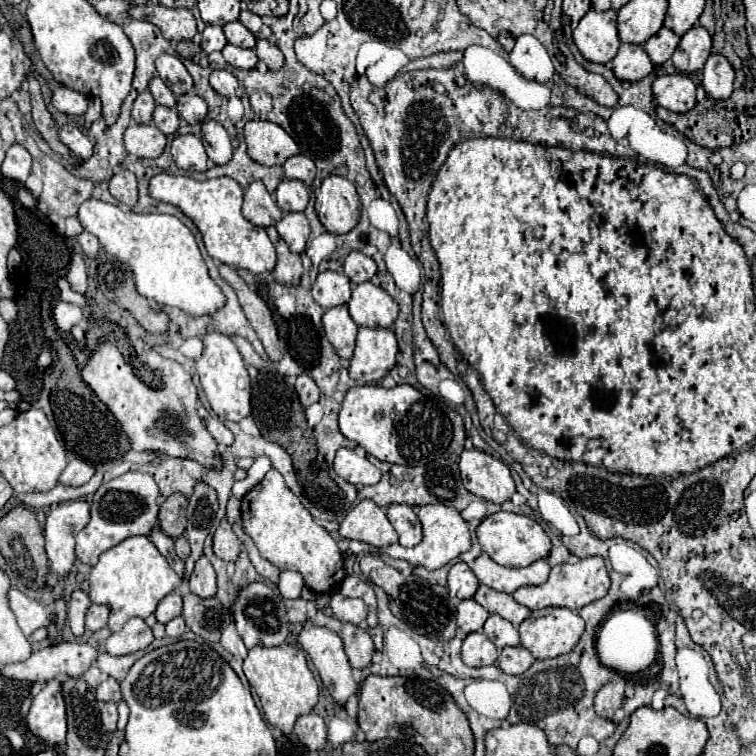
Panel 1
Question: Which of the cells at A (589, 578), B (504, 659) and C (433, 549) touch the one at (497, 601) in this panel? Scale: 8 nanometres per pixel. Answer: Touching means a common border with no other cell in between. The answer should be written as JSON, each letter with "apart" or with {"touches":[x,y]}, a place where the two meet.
{"A":{"touches":[520,603]},"B":"apart","C":"apart"}

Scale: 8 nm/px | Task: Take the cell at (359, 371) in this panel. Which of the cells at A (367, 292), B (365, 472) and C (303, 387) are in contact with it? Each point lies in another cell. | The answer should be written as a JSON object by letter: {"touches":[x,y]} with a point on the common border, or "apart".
{"A":{"touches":[375,327]},"B":"apart","C":"apart"}

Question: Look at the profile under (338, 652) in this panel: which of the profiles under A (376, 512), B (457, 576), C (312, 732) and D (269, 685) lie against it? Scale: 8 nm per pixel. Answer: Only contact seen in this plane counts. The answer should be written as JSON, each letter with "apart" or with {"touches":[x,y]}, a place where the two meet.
{"A":"apart","B":"apart","C":"apart","D":{"touches":[311,665]}}

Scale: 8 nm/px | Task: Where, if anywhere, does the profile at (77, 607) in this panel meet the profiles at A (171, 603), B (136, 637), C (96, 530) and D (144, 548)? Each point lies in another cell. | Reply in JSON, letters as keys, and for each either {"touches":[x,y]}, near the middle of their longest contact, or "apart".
{"A":"apart","B":"apart","C":"apart","D":{"touches":[88,596]}}

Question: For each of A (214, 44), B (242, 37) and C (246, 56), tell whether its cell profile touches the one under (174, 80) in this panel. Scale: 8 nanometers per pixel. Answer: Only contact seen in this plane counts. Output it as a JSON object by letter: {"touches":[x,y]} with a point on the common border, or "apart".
{"A":"apart","B":"apart","C":"apart"}

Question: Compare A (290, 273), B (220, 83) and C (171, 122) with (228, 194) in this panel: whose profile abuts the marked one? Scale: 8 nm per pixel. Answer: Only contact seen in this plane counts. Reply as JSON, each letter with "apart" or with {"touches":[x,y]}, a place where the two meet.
{"A":{"touches":[273,247]},"B":"apart","C":"apart"}

